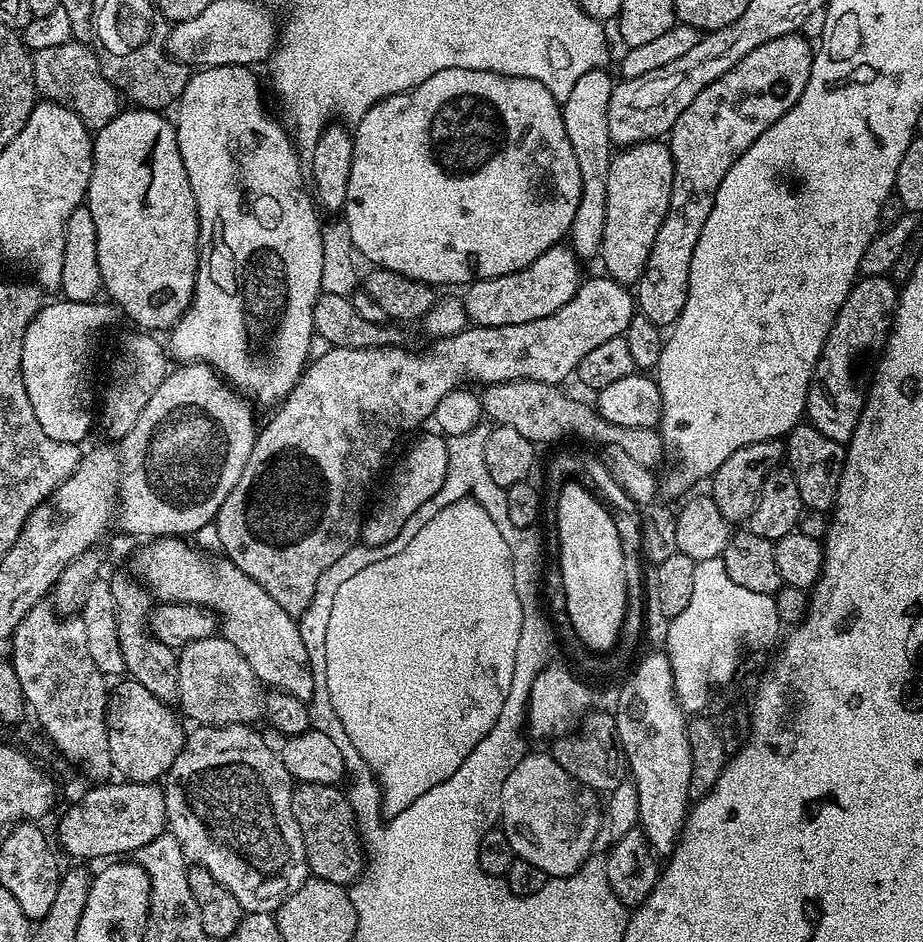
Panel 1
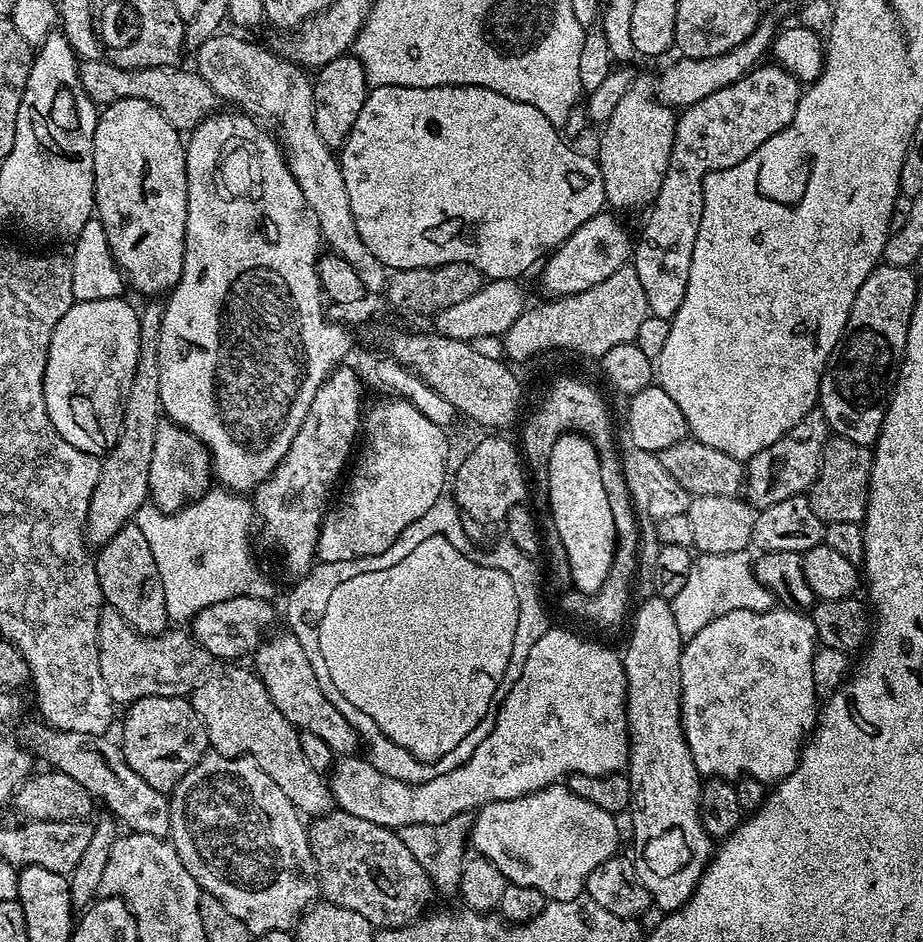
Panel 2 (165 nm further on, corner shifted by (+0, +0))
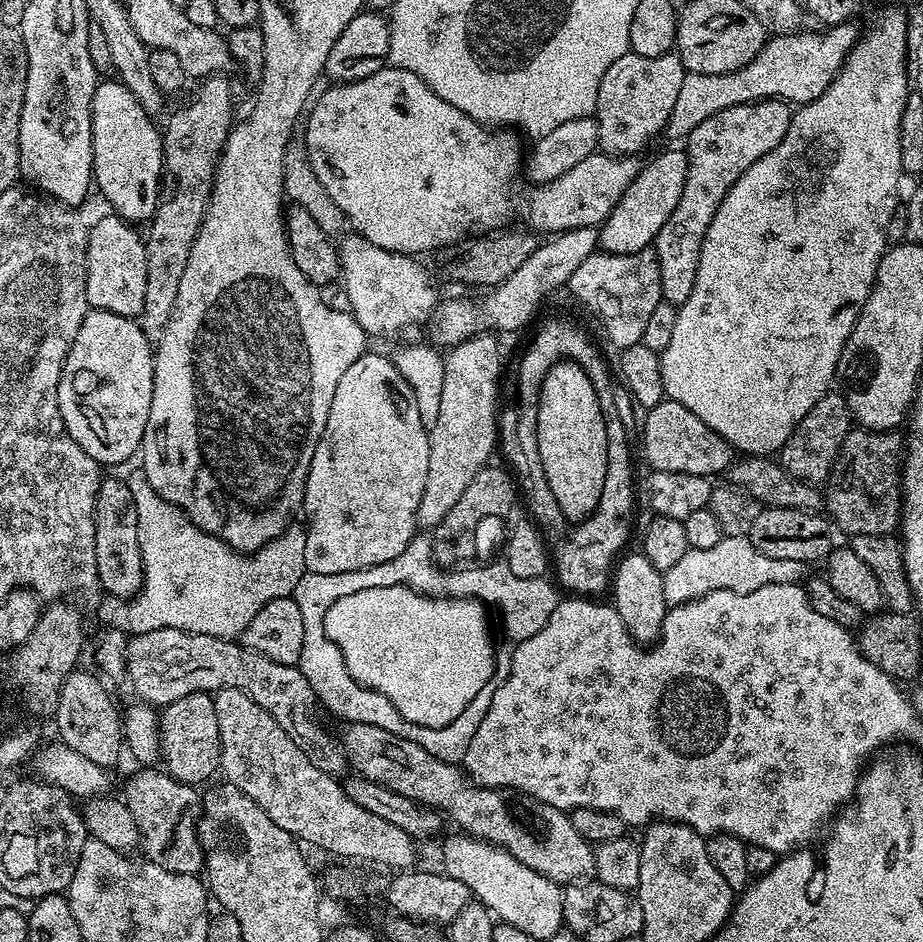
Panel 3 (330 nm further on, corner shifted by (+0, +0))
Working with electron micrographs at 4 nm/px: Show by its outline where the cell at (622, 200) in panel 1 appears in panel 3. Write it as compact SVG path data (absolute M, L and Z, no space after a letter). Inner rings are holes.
M629 50L624 56L617 56L612 64L602 74L602 82L598 86L598 98L594 118L600 124L600 148L607 155L614 157L636 156L668 127L668 120L672 116L674 106L678 102L678 90L682 90L684 64L680 57L667 52L661 56L643 56Z

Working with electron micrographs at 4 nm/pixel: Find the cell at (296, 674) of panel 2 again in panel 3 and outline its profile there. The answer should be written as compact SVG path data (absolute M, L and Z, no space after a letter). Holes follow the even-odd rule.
M352 720L345 724L348 725L338 732L338 739L340 749L348 760L348 768L355 775L364 776L370 782L378 782L378 786L386 786L386 790L394 790L394 794L402 794L414 802L439 810L451 823L453 820L457 824L455 827L461 833L499 845L518 862L544 875L546 879L555 882L576 882L596 872L593 845L581 838L578 830L574 830L567 811L536 800L525 792L516 792L513 788L484 788L476 783L459 763L432 757L430 751L424 750L418 743L399 737L382 726L374 726L361 720Z

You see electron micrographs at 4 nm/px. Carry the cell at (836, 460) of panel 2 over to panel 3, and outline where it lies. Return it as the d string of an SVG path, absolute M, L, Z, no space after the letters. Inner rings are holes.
M856 426L846 434L846 442L842 442L832 472L822 488L823 511L841 533L848 532L849 537L858 534L890 536L899 529L902 515L902 465L905 451L905 437L896 430L872 432L868 428Z

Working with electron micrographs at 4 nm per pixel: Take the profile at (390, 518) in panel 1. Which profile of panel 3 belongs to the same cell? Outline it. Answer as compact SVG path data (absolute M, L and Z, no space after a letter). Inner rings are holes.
M365 351L364 355L358 358L358 362L354 362L354 366L350 366L350 370L342 374L342 379L338 382L338 390L334 390L334 402L330 402L330 414L326 418L324 432L320 435L320 441L314 450L314 458L310 462L302 516L305 516L303 519L306 521L306 566L308 571L314 574L342 574L346 570L366 570L382 562L390 562L390 558L398 558L398 554L406 550L406 546L418 532L416 515L418 504L422 502L422 488L426 486L426 470L430 466L429 429L425 428L418 414L418 406L414 402L414 394L406 378L398 374L398 370L387 355L379 356L378 353L372 351Z

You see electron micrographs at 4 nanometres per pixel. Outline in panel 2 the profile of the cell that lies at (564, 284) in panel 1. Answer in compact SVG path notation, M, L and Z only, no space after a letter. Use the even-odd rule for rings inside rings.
M602 210L594 218L582 222L582 226L578 226L578 230L574 230L566 242L552 249L539 269L540 284L548 291L549 297L569 296L590 290L590 286L606 282L606 278L627 265L634 244L627 230L613 216L611 211Z

